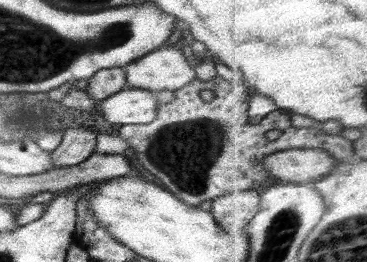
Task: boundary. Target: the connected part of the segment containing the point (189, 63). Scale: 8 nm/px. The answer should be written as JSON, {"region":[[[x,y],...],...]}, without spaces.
{"region":[[[185,46],[184,50],[166,47],[154,50],[148,55],[134,60],[131,64],[122,67],[122,70],[125,72],[126,82],[128,82],[130,89],[143,89],[155,93],[159,91],[174,92],[180,88],[184,88],[192,80],[196,80],[194,63],[195,61]]]}

